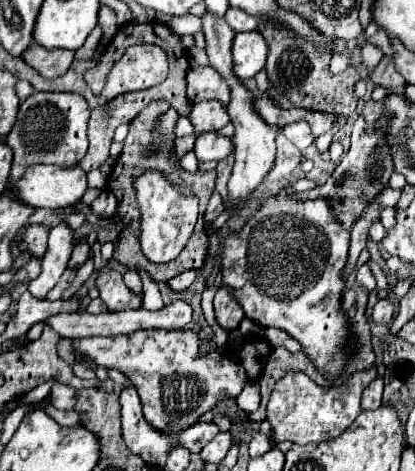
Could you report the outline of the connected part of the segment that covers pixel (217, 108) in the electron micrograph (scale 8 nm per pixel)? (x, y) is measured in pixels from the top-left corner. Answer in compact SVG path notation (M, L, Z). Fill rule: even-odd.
M205 100L193 104L189 120L197 128L197 134L201 134L211 130L221 130L223 126L229 124L231 118L227 114L227 108L219 100Z

